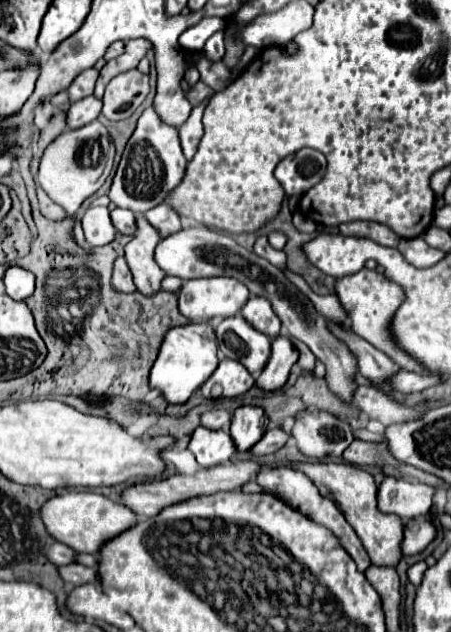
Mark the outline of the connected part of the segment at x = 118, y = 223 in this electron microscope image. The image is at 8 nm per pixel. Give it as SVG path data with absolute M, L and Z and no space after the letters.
M115 208L111 212L111 220L113 226L121 232L121 234L135 234L137 224L135 224L135 214L131 210L123 210L123 208Z

